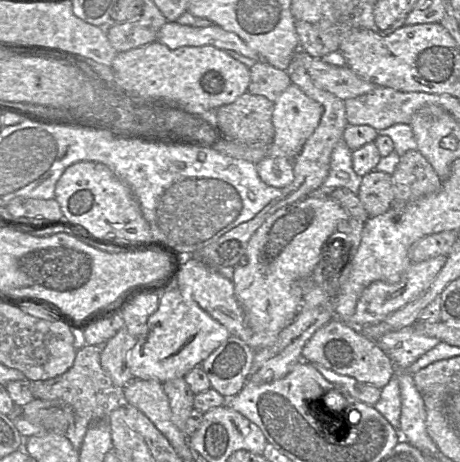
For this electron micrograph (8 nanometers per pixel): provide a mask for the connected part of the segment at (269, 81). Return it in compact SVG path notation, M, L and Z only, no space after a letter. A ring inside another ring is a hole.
M263 60L256 61L249 72L250 81L247 92L263 96L272 103L291 84L284 70L277 69Z

